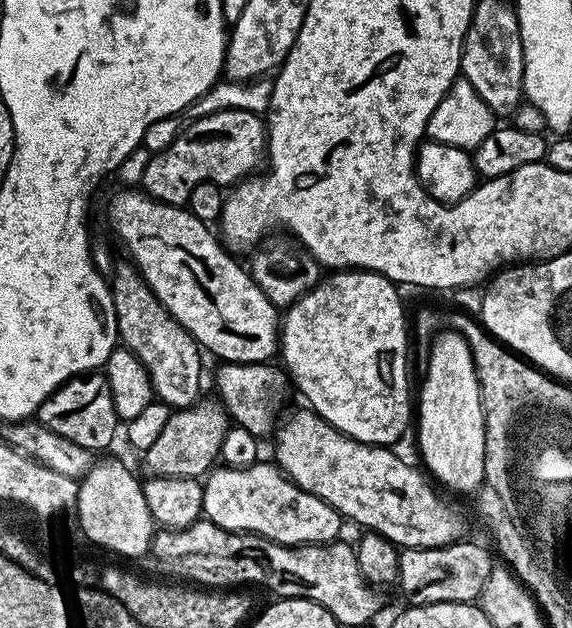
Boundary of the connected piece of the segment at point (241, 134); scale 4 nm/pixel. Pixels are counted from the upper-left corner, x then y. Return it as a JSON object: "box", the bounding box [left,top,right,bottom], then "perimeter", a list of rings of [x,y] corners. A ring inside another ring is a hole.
{"box":[140,109,266,206],"perimeter":[[[227,109],[214,115],[206,115],[197,121],[189,121],[183,126],[173,141],[159,151],[153,152],[146,163],[140,185],[148,196],[167,205],[187,206],[190,191],[203,181],[209,181],[221,187],[231,187],[244,180],[253,172],[256,164],[261,164],[266,153],[266,121],[261,114],[245,109]]]}

